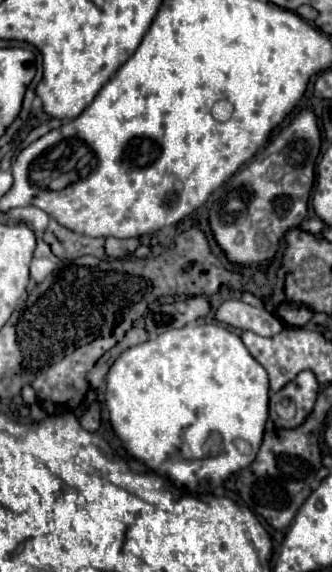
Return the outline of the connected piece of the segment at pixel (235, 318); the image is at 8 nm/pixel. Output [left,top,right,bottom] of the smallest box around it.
[215,300,283,336]

